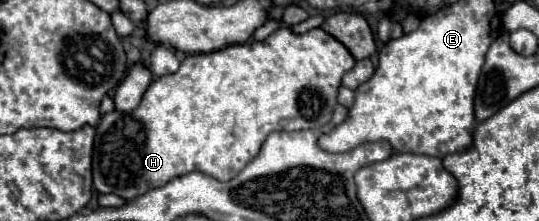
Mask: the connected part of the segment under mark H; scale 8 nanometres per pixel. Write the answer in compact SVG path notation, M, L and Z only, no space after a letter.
M281 27L265 41L229 45L213 53L187 55L177 73L155 79L145 91L139 107L129 113L111 111L101 117L93 147L93 185L99 193L113 193L135 199L149 189L161 187L173 177L201 171L219 181L229 181L253 159L271 131L317 129L331 119L337 105L341 77L355 65L355 59L321 29L303 35Z

